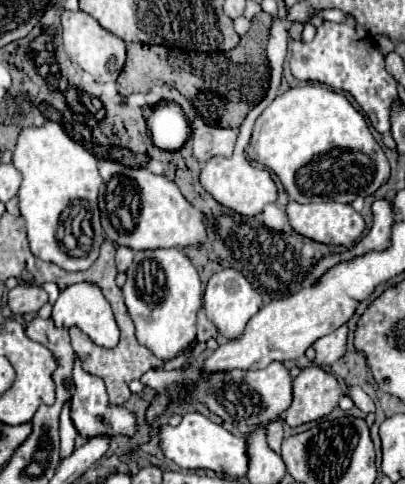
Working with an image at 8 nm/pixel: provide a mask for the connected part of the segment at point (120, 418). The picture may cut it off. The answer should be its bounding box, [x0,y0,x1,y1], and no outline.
[70,364,136,438]

